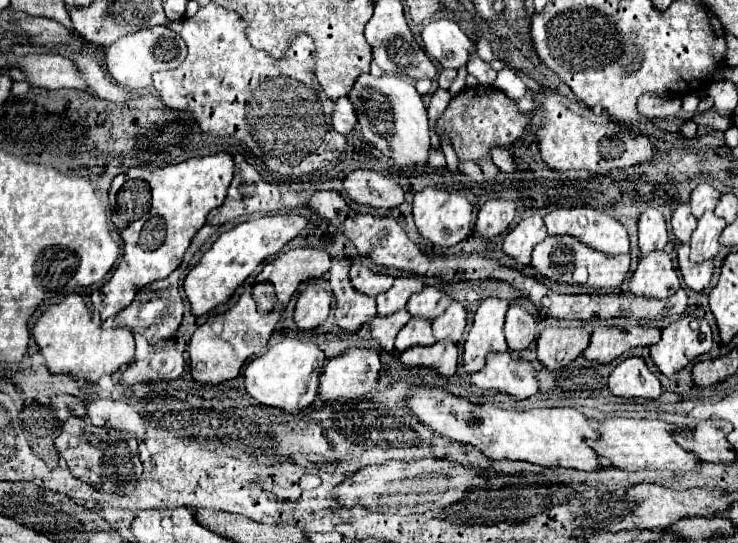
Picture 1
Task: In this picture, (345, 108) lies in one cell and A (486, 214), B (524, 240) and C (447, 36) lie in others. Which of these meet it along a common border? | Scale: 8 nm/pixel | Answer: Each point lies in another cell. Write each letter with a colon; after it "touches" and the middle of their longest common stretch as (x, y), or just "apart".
A: apart
B: apart
C: apart

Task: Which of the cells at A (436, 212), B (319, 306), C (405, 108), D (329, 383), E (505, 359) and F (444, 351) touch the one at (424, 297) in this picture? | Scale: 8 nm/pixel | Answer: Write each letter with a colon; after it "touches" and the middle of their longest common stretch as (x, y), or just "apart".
A: apart
B: apart
C: apart
D: apart
E: apart
F: apart

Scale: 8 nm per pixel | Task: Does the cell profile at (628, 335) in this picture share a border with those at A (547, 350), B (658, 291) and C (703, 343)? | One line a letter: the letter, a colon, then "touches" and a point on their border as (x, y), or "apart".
A: touches (587, 345)
B: apart
C: touches (658, 340)

